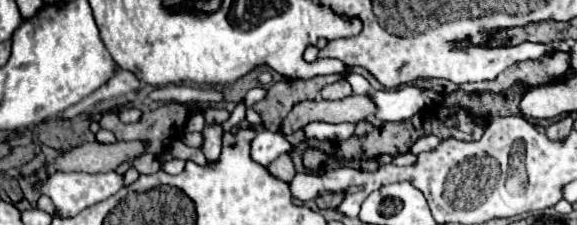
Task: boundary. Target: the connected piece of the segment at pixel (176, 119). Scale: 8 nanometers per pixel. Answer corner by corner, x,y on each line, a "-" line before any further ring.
168,103
168,105
162,105
154,111
146,111
142,113
142,119
136,121
136,123
130,123
130,125
124,125
120,123
118,115
116,113
108,113
102,117
100,121
100,127
102,129
108,129
112,131
120,141
142,141
144,143
144,153
140,157
136,157
132,161
132,165
138,169
138,173
156,173
160,171
160,165
162,165
162,155
168,151
170,143
180,139
184,129
186,129
186,121
188,117
194,113
196,109
188,107
188,105
182,105
182,103

